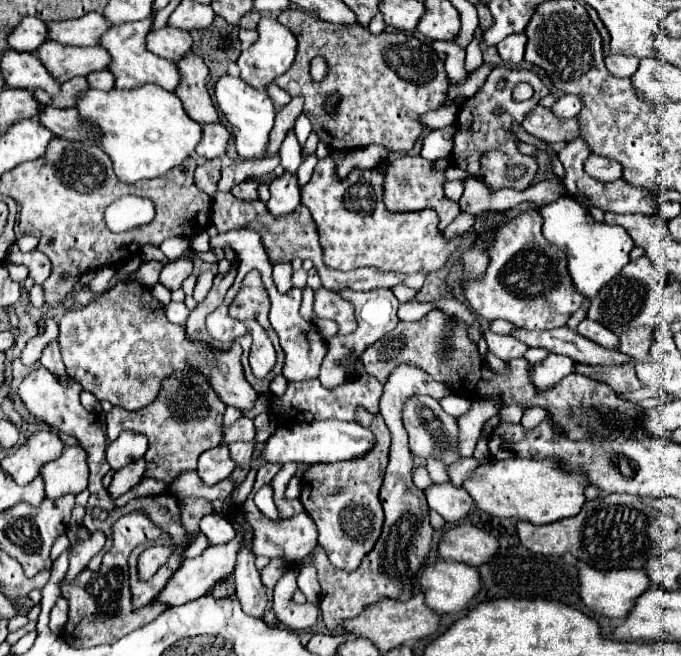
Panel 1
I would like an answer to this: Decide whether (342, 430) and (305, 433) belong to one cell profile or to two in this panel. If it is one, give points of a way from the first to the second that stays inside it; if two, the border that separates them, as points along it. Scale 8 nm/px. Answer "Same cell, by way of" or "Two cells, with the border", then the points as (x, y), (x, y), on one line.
Same cell, by way of (324, 428)

